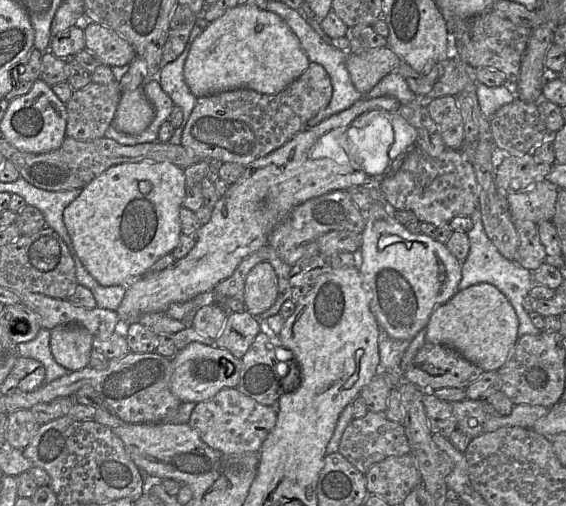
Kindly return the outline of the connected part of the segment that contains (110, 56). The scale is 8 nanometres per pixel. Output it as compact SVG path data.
M91 21L84 27L84 40L85 48L110 67L130 64L137 56L132 45L117 32Z

